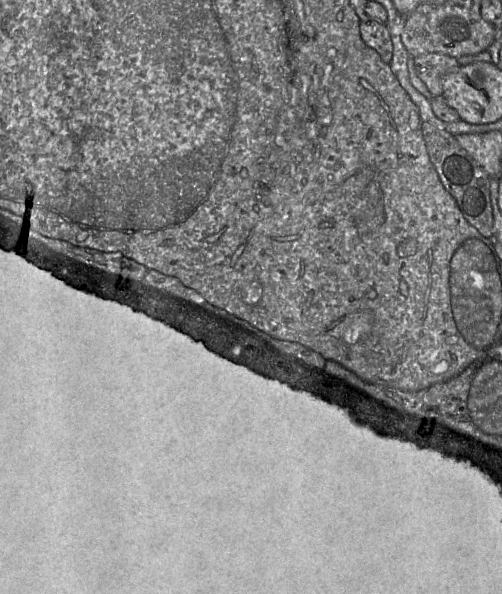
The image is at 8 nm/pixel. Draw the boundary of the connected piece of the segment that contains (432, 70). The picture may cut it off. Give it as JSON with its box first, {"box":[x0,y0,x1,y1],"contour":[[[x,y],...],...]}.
{"box":[414,53,461,96],"contour":[[[428,53],[414,58],[417,76],[434,96],[443,94],[442,79],[461,67],[455,57],[442,53]]]}

